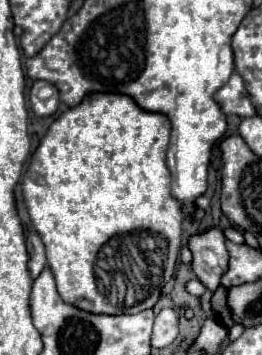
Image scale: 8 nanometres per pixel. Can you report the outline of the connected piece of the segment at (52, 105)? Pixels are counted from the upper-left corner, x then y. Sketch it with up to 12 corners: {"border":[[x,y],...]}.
{"border":[[35,82],[29,92],[37,116],[51,116],[59,92],[49,82]]}

